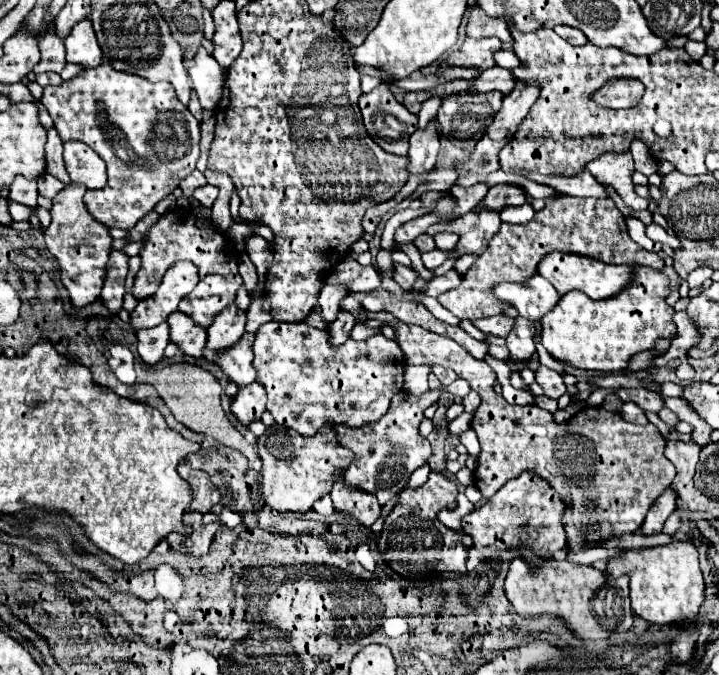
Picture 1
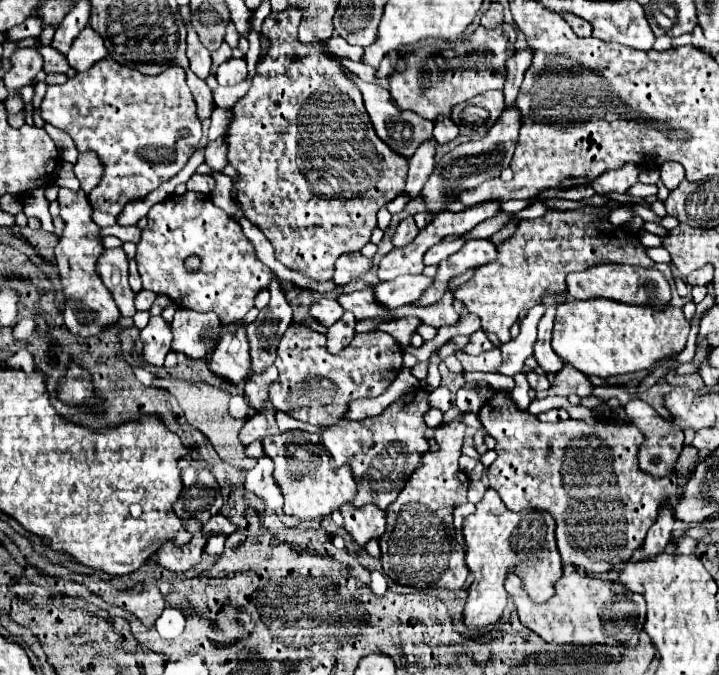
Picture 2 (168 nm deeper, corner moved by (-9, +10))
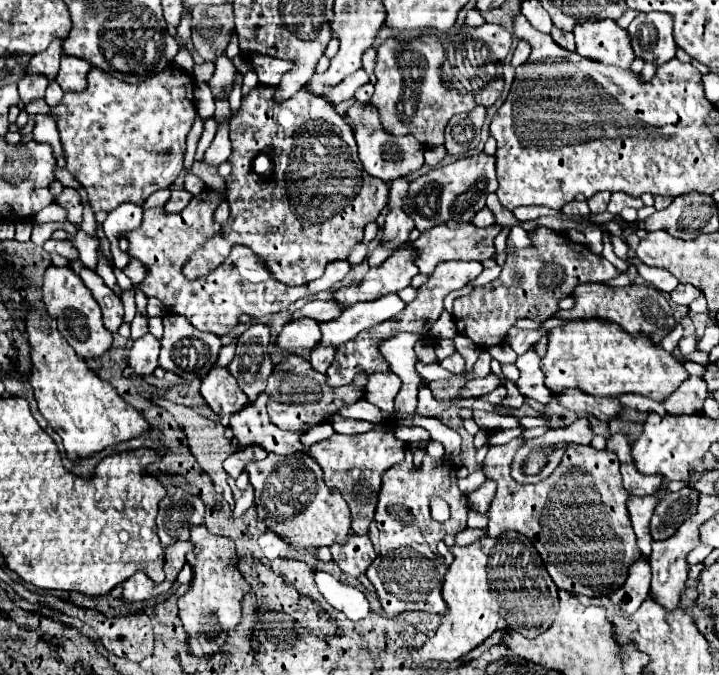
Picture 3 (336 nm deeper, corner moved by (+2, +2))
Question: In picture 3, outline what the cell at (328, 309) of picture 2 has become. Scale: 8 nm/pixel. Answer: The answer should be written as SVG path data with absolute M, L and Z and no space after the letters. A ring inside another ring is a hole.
M314 319L290 321L284 325L280 335L274 339L274 345L286 353L292 349L312 349L320 341L320 323Z

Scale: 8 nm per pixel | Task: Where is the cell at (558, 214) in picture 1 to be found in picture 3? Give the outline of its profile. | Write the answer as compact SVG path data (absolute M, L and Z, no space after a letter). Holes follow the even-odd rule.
M540 227L532 233L534 247L516 249L508 255L502 273L488 285L476 287L472 295L454 301L454 321L460 335L472 339L478 347L500 345L508 335L508 329L516 319L546 321L558 313L558 301L572 295L572 289L582 283L602 283L618 277L620 271L606 261L590 253L586 245L572 243L568 235Z

